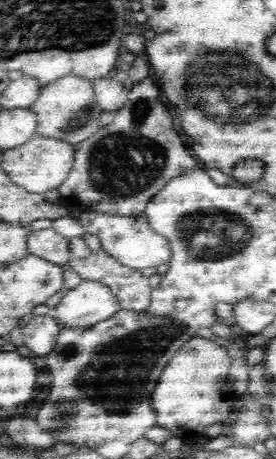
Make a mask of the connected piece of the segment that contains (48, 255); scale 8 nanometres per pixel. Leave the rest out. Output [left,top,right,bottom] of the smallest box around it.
[27,227,72,267]

